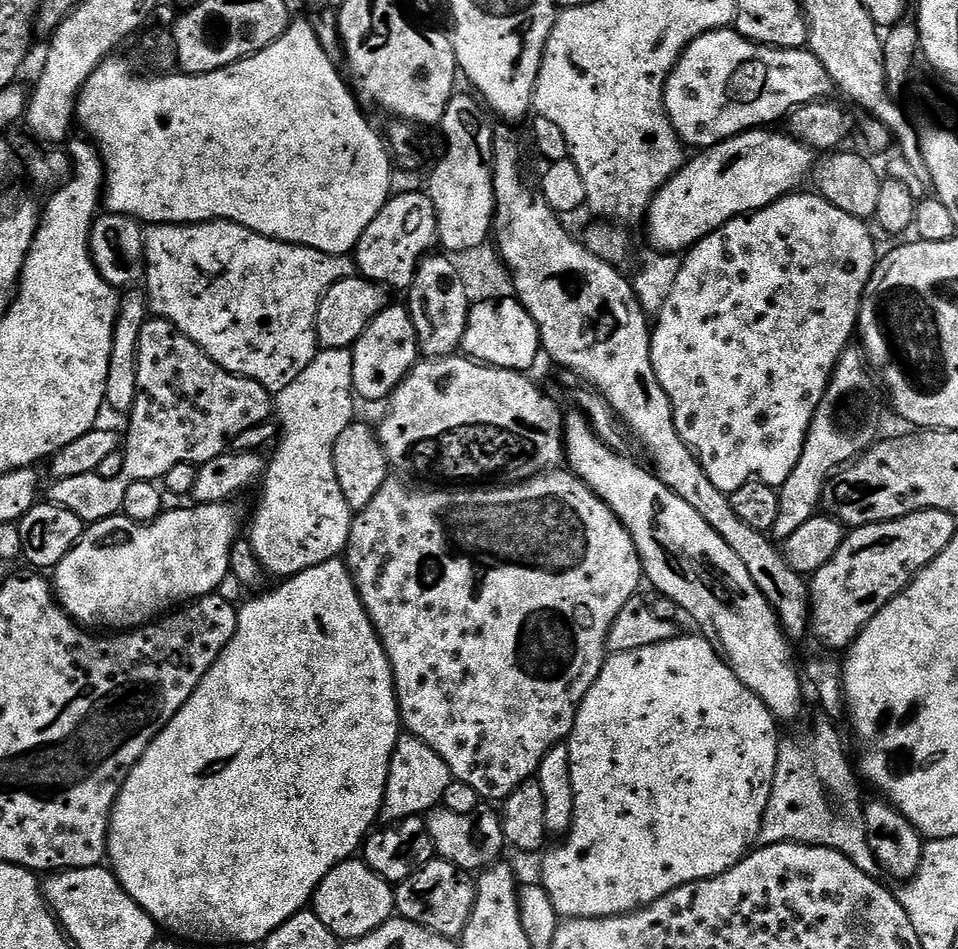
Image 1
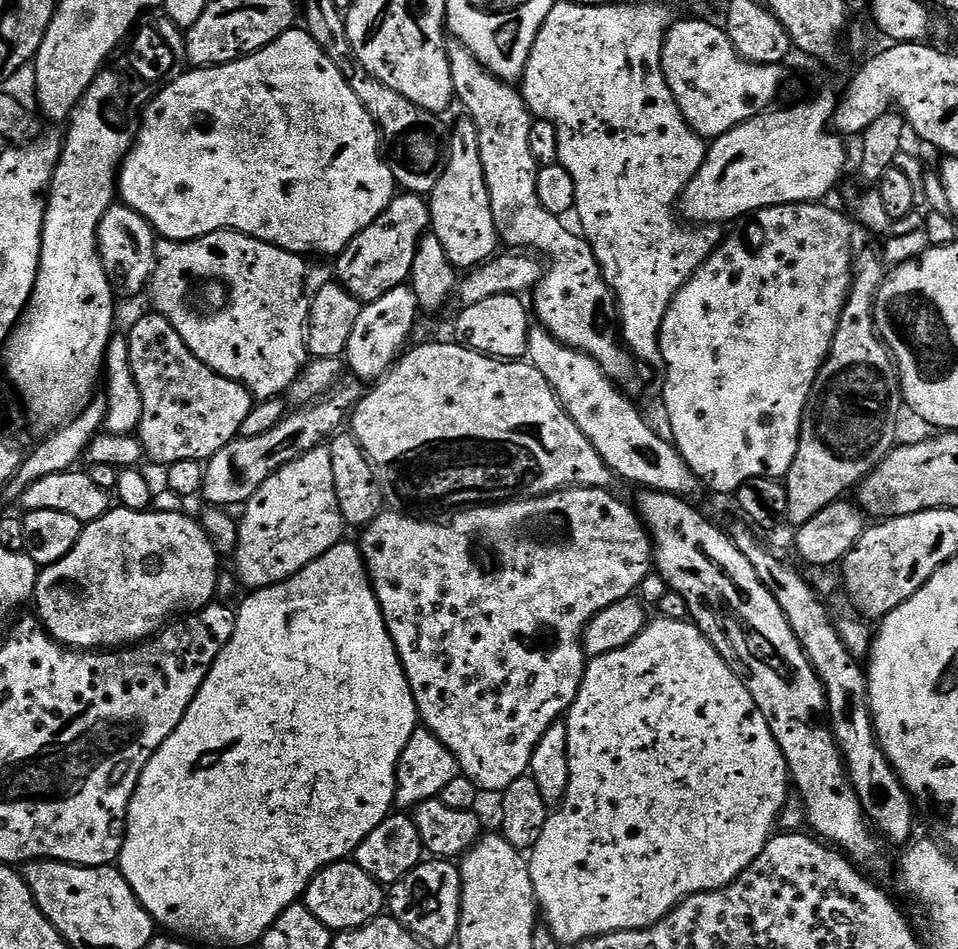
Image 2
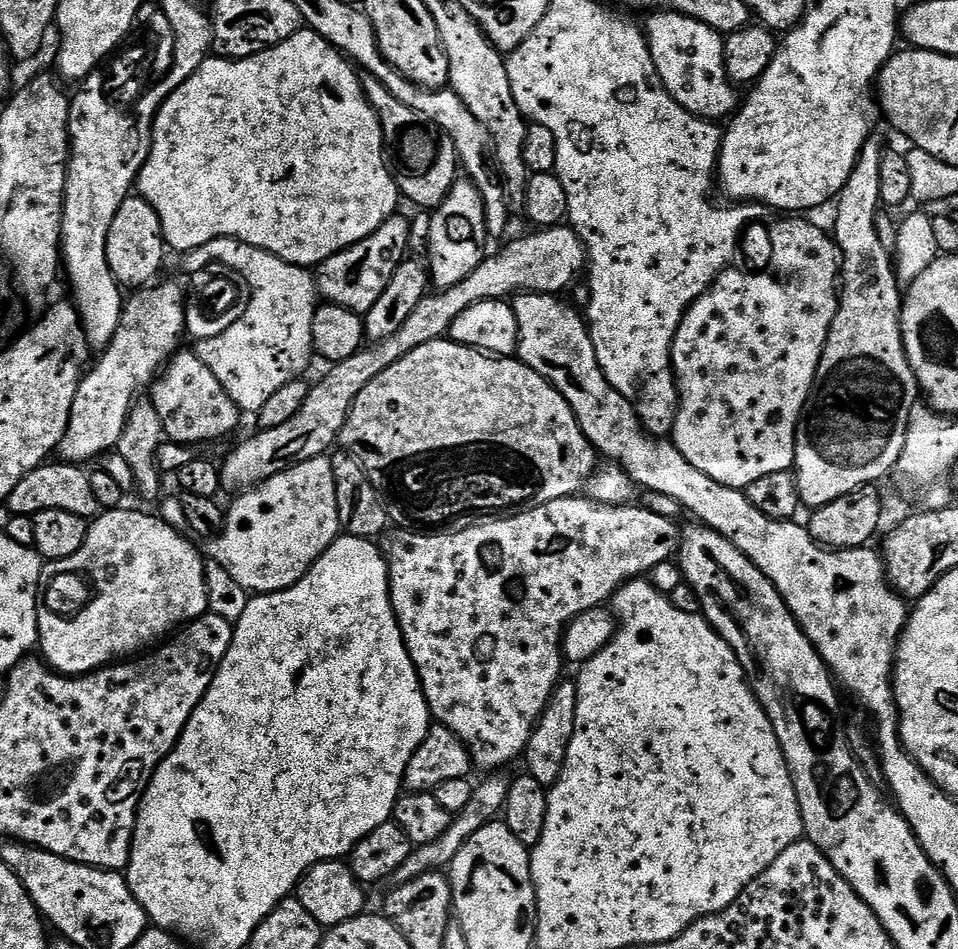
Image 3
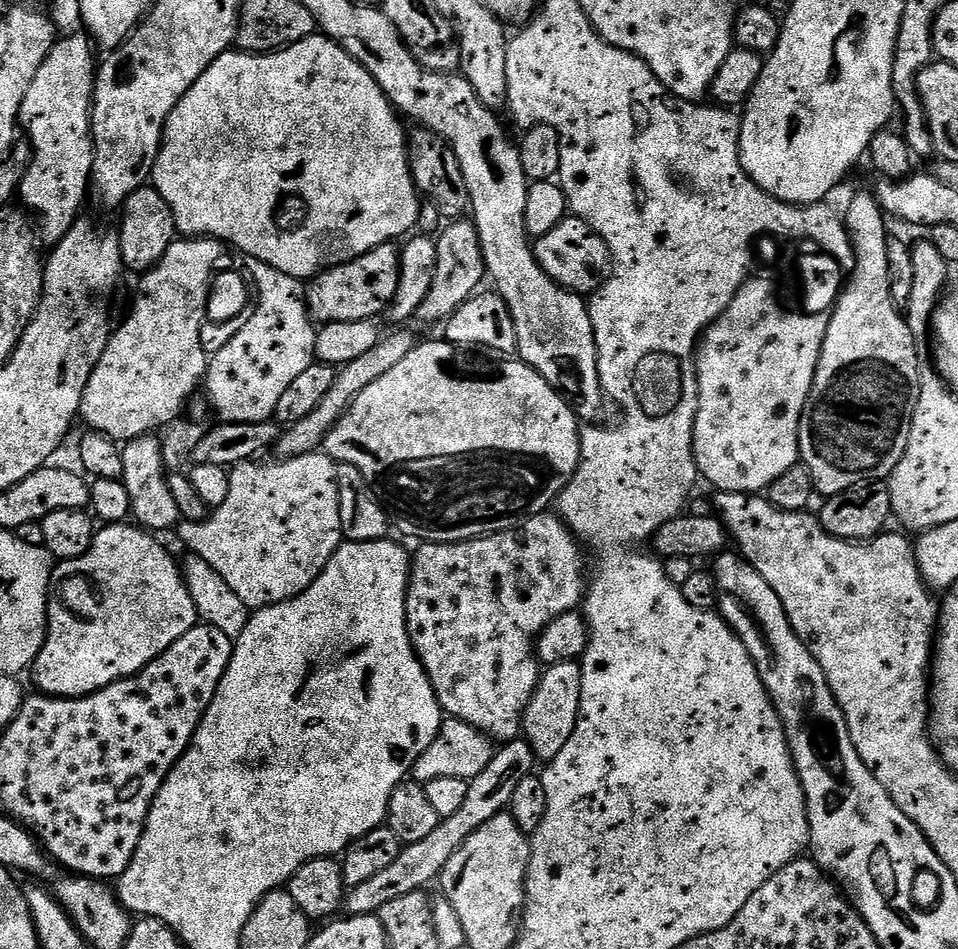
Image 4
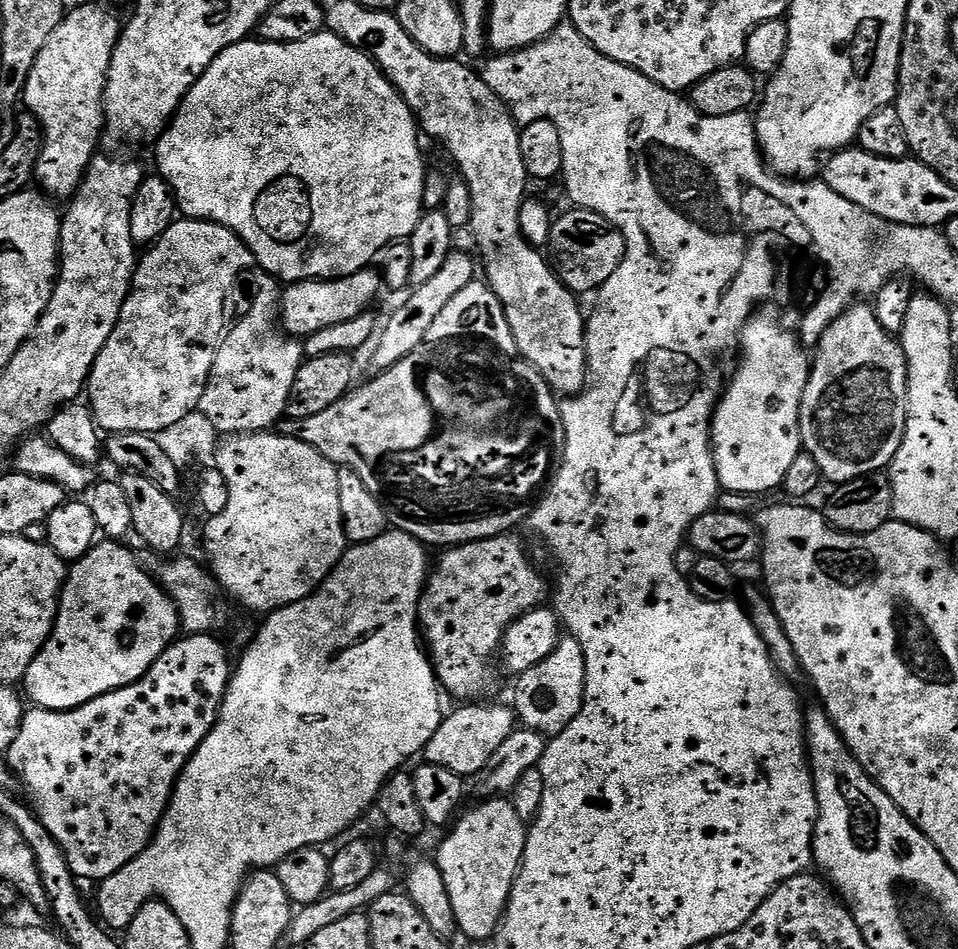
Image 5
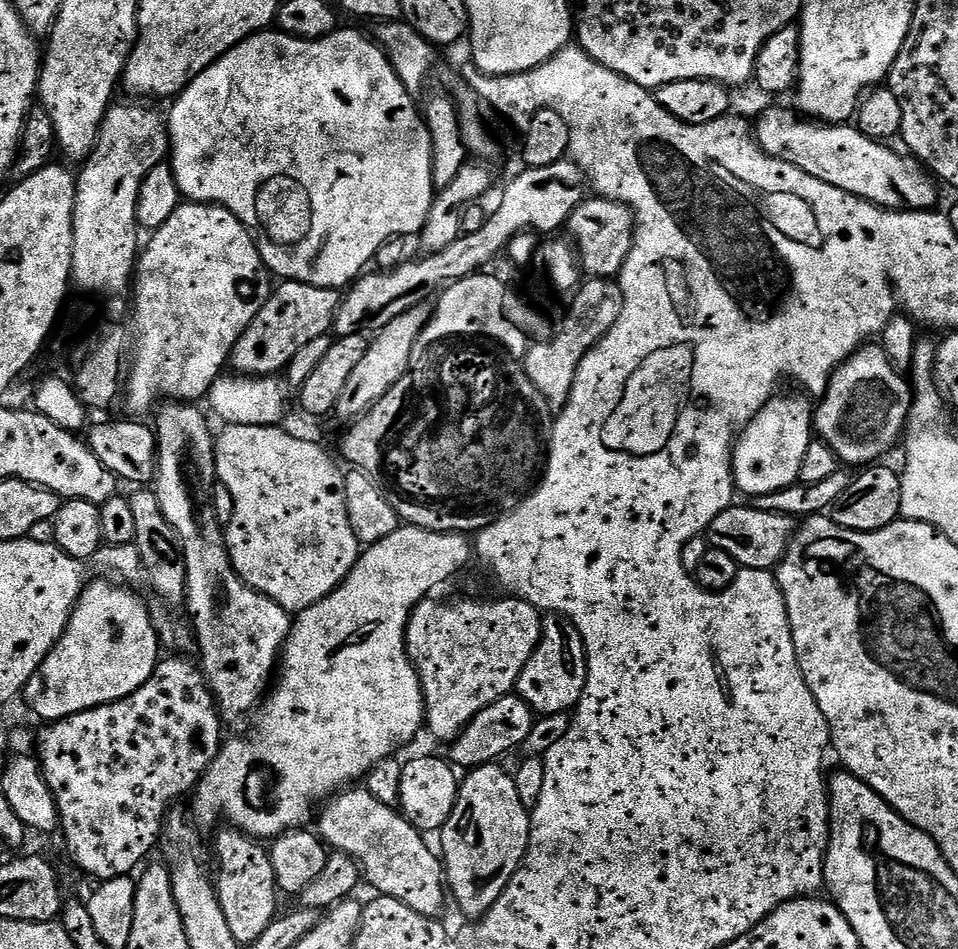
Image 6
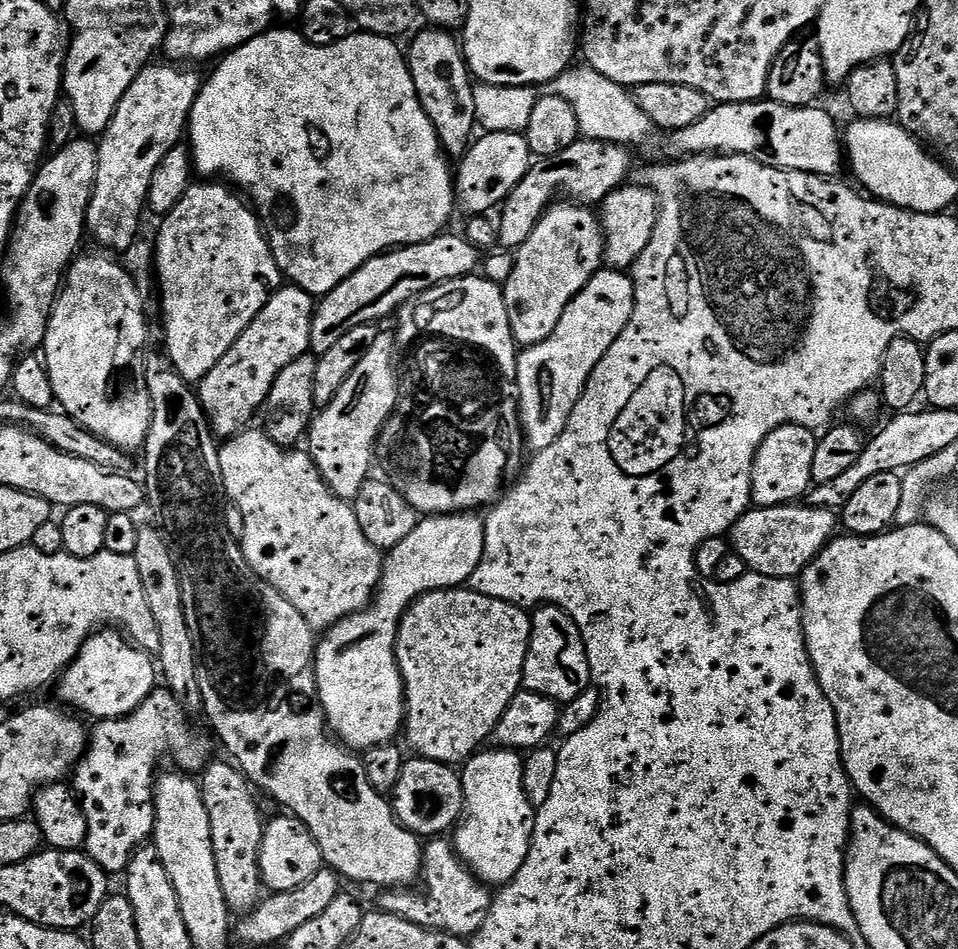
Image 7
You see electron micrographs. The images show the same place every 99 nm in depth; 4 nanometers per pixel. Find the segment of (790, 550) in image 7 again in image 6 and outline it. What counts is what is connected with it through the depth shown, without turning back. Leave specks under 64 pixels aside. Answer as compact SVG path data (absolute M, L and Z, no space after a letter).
M751 506L727 508L708 528L706 539L713 549L725 551L730 558L737 561L741 569L769 568L775 569L783 561L792 543L794 520L789 515L770 513Z

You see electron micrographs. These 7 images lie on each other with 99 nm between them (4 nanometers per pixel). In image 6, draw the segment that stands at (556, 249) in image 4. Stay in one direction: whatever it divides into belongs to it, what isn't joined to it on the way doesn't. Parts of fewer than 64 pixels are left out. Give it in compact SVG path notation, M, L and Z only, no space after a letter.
M593 195L584 199L568 215L566 232L569 232L567 235L579 255L581 269L589 277L616 278L620 275L636 237L636 217L627 204Z

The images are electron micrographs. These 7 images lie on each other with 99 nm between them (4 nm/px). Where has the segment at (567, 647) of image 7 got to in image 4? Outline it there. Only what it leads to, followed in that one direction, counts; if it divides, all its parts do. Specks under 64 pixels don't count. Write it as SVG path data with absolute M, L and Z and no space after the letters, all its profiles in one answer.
M562 660L549 664L540 673L540 681L524 707L522 736L528 741L537 761L553 760L562 750L562 746L570 740L574 726L578 722L580 703L582 702L582 670L574 660Z

